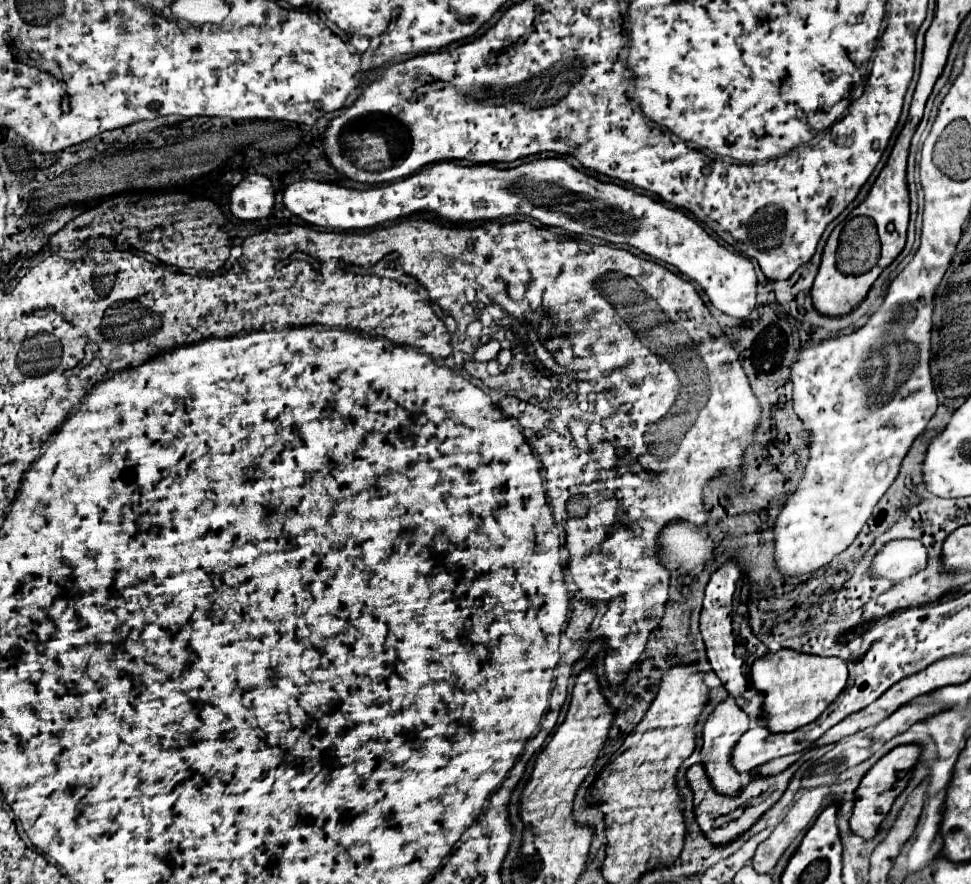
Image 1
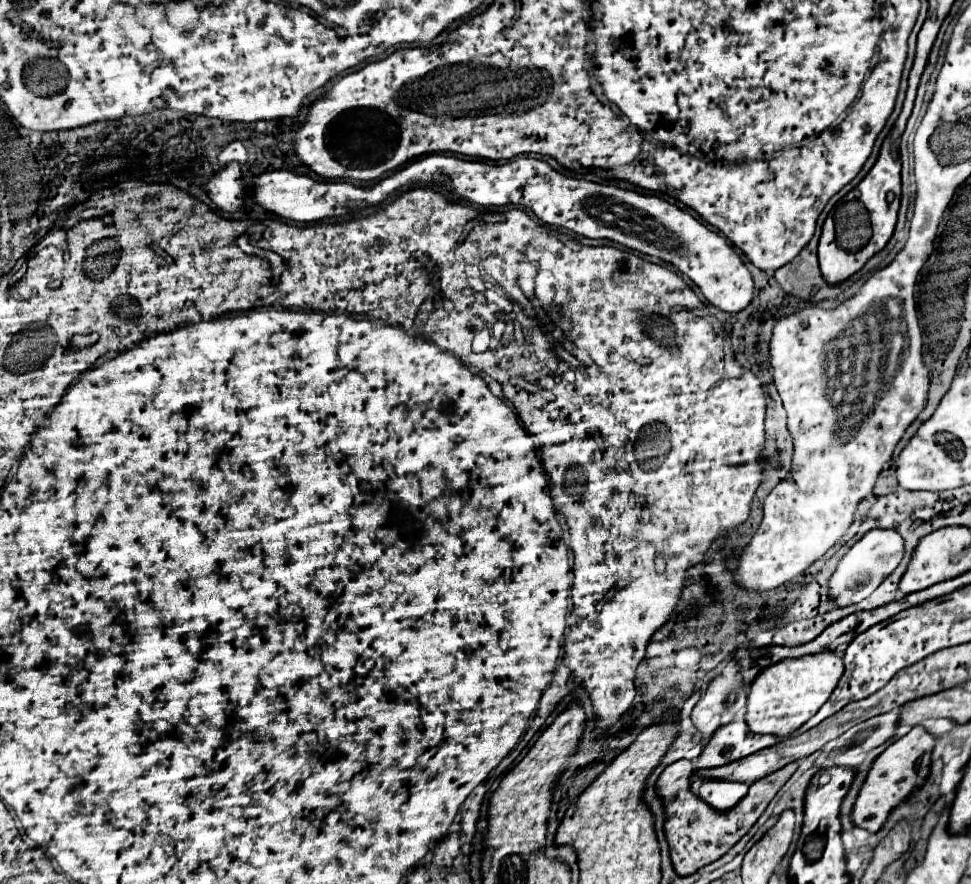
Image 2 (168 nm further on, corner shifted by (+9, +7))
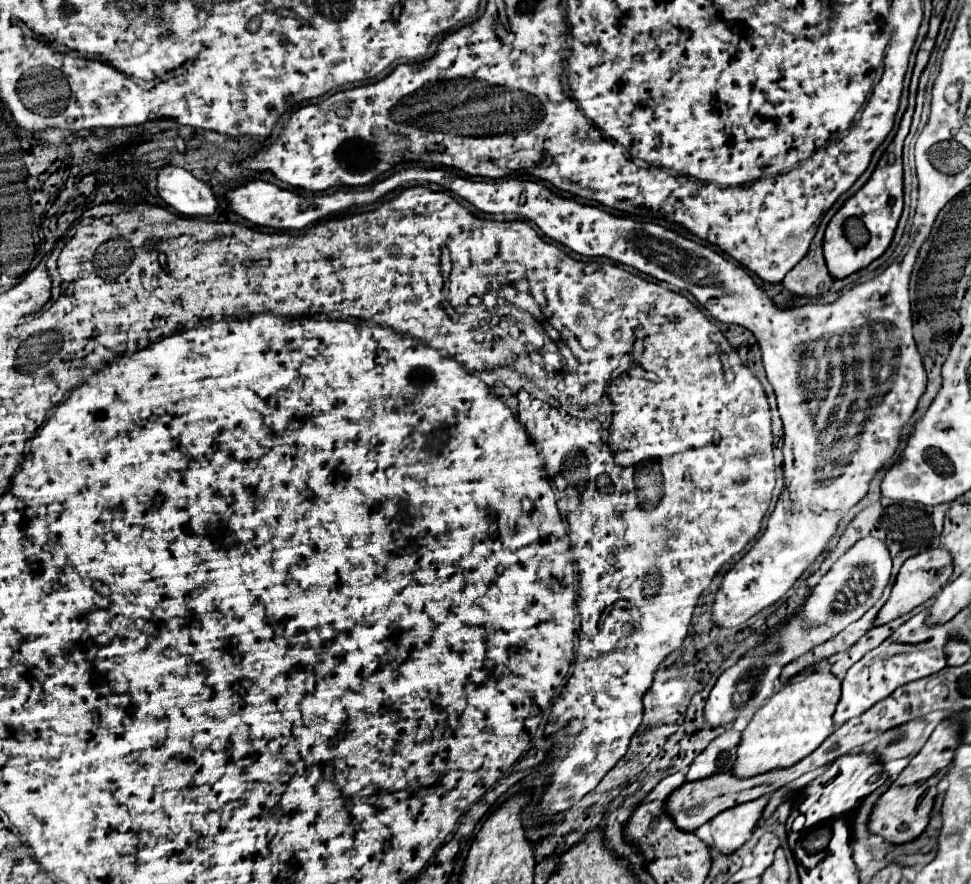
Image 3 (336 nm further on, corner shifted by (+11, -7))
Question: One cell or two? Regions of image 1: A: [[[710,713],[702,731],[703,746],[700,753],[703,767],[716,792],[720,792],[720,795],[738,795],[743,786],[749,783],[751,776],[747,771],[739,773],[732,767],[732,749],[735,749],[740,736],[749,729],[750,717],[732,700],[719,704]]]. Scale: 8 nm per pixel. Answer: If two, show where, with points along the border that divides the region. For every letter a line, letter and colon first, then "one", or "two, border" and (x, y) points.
A: one

